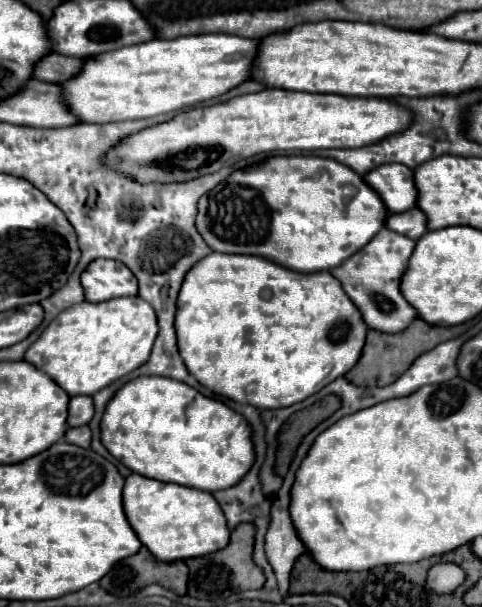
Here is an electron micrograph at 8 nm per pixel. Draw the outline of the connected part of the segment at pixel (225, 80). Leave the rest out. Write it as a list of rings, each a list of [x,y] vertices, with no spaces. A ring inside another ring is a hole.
[[[199,34],[175,40],[149,40],[123,46],[83,60],[81,70],[61,82],[67,108],[85,122],[119,122],[149,118],[173,110],[193,108],[199,102],[221,96],[249,80],[257,40],[231,34]]]

